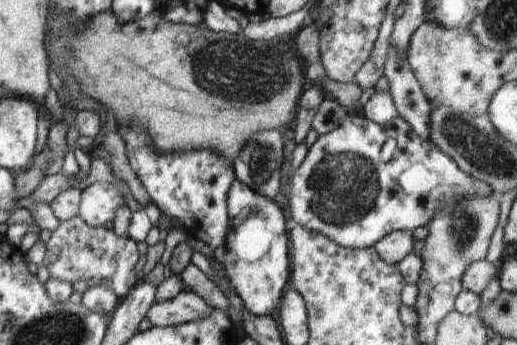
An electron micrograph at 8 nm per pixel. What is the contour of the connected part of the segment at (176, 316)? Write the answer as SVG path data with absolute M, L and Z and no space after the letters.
M183 289L168 302L156 302L147 311L152 326L177 326L204 319L210 313L209 305L190 289Z

